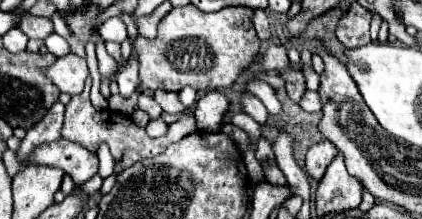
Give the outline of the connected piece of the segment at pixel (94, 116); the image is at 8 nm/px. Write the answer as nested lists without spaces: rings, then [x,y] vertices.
[[[92,77],[86,79],[86,87],[80,95],[74,95],[70,99],[70,103],[66,105],[66,115],[64,115],[64,127],[62,127],[62,137],[64,139],[70,139],[70,141],[76,141],[80,145],[84,145],[86,149],[90,151],[96,151],[98,143],[104,141],[108,143],[114,159],[116,159],[116,169],[114,171],[122,171],[126,167],[130,167],[132,163],[144,159],[144,157],[154,157],[154,155],[160,155],[170,143],[176,143],[180,141],[182,137],[186,135],[192,135],[198,131],[196,127],[196,119],[192,113],[184,113],[178,117],[178,121],[170,123],[168,125],[168,133],[158,137],[158,139],[150,139],[146,135],[146,131],[142,127],[138,127],[128,116],[122,115],[117,112],[110,111],[96,111],[92,105],[90,105],[90,85],[92,85]]]

